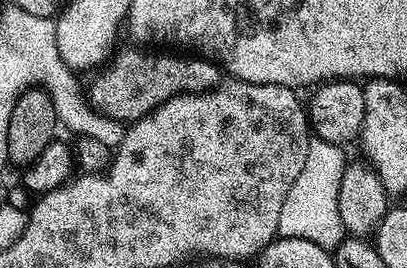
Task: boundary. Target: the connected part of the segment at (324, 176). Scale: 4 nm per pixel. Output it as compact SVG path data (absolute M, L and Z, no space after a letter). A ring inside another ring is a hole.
M311 137L304 167L281 208L279 237L311 240L329 251L333 251L346 237L338 204L340 182L348 164L348 158L345 158L342 150L343 147L337 143Z

